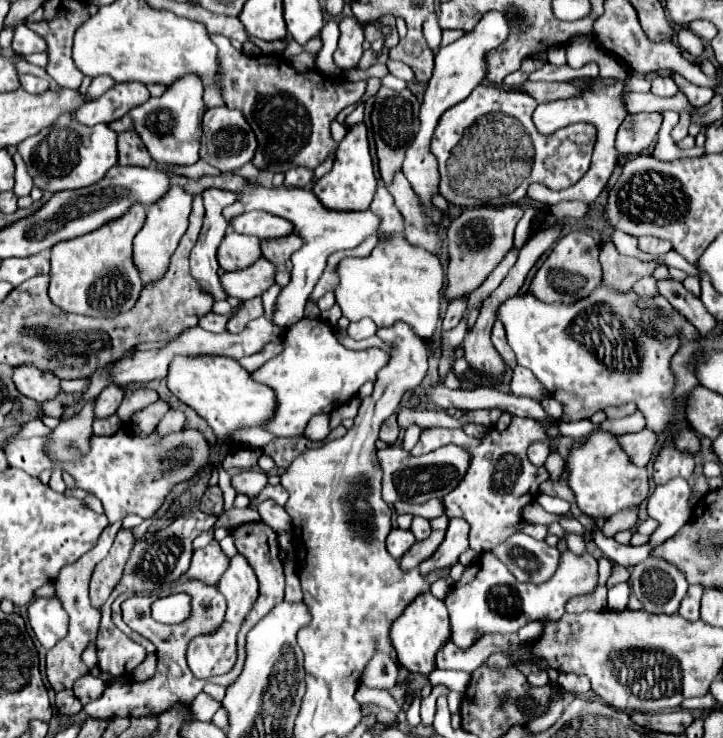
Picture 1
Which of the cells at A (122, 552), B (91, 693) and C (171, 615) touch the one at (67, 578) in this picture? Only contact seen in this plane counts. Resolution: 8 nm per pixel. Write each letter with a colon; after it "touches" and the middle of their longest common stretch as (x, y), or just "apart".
A: touches (94, 568)
B: touches (77, 679)
C: apart

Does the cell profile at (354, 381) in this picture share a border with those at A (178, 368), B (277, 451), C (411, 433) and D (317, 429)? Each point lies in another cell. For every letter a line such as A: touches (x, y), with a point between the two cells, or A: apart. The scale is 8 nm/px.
A: touches (271, 392)
B: touches (289, 437)
C: apart
D: touches (310, 418)

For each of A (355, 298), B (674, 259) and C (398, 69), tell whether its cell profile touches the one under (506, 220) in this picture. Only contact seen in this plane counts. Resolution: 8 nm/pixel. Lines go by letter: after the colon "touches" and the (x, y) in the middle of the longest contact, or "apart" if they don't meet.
A: touches (443, 287)
B: apart
C: apart

